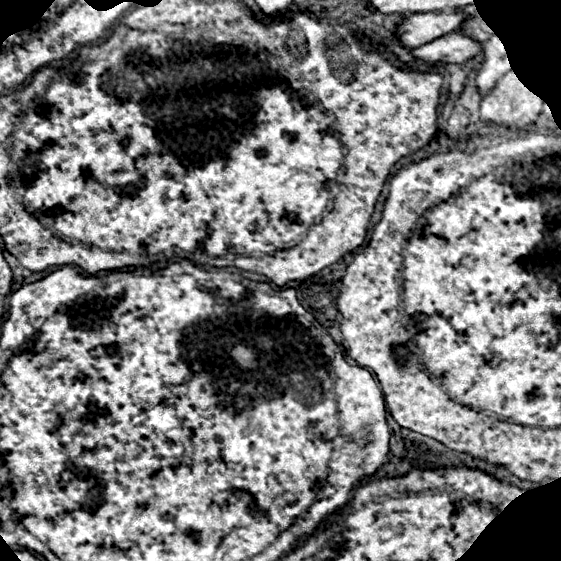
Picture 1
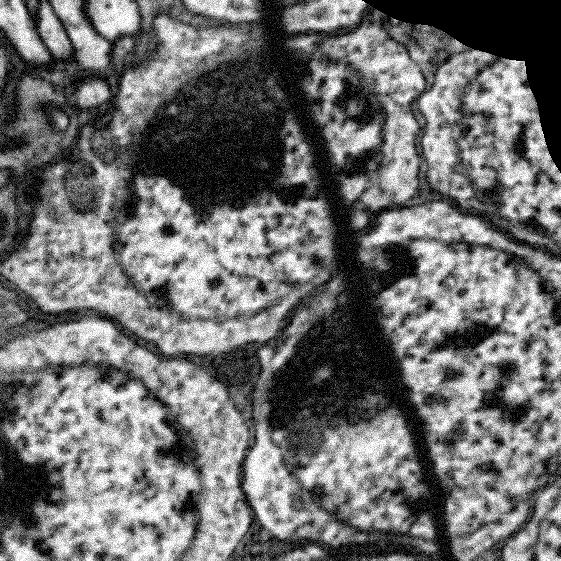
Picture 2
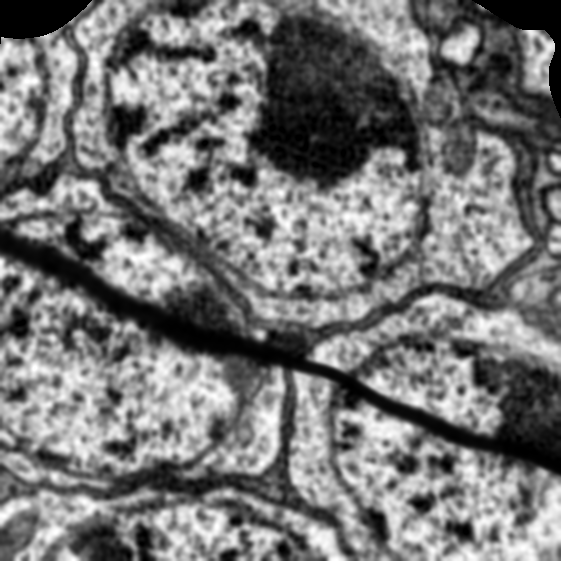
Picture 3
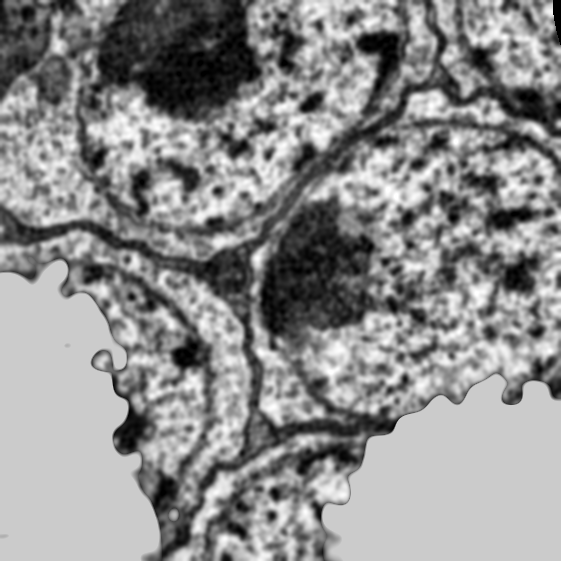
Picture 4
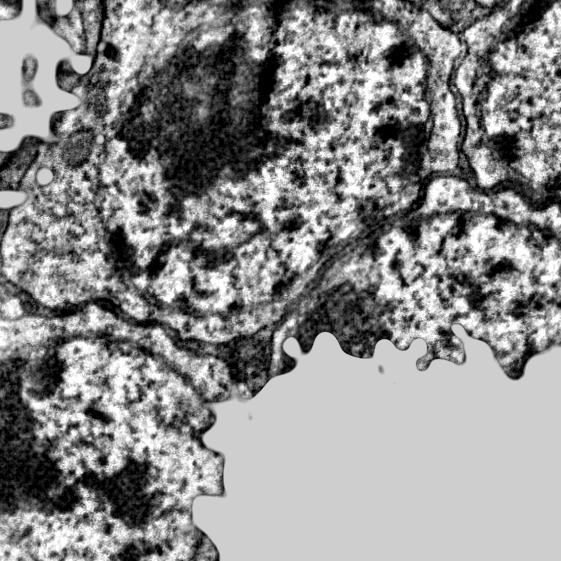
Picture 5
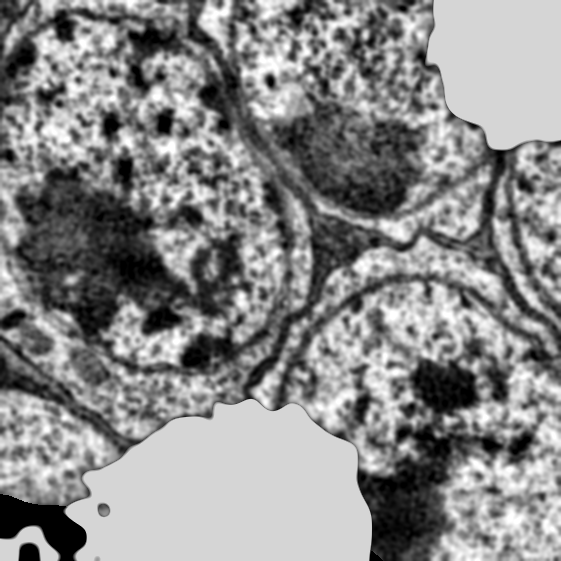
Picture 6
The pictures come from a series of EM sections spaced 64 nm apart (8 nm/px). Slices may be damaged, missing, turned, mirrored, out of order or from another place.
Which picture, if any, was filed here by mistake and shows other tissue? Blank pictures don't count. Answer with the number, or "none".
none

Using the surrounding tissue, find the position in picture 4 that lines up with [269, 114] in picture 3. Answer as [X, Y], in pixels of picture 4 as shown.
[240, 47]

